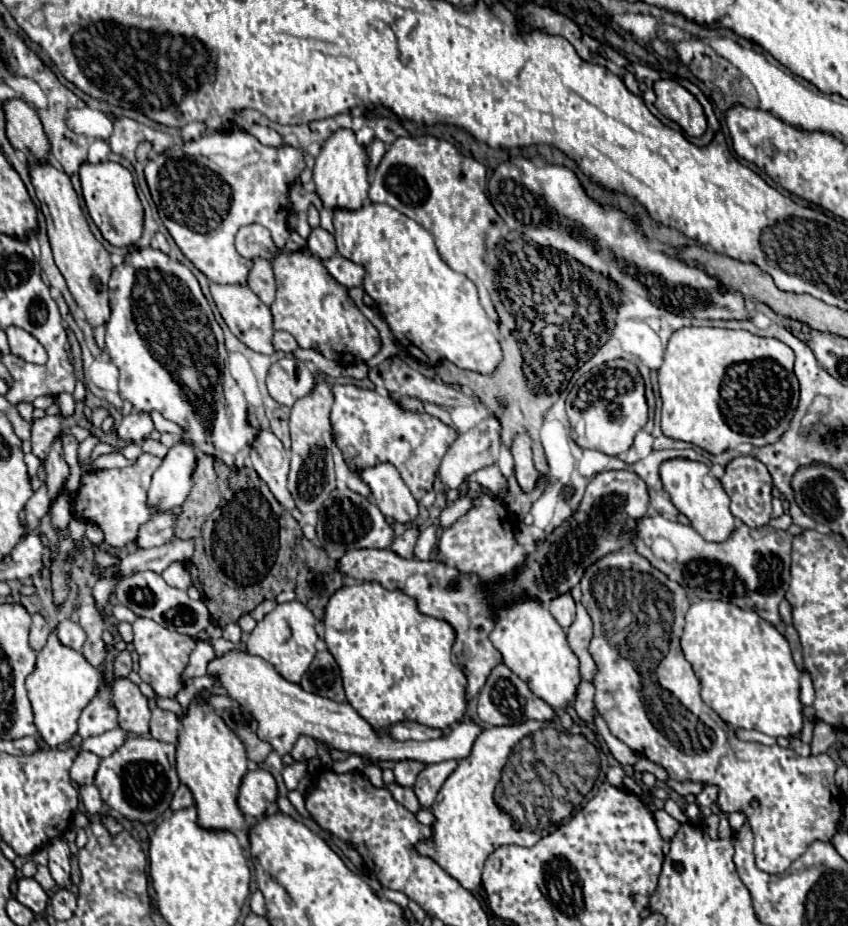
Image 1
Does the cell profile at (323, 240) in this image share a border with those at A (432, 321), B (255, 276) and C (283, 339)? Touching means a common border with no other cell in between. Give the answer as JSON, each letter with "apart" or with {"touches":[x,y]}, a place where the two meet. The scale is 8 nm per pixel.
{"A":{"touches":[335,244]},"B":"apart","C":"apart"}

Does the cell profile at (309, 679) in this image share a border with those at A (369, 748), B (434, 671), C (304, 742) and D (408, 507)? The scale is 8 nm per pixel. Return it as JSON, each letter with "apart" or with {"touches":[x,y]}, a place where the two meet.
{"A":{"touches":[320,695]},"B":{"touches":[339,671]},"C":"apart","D":"apart"}

